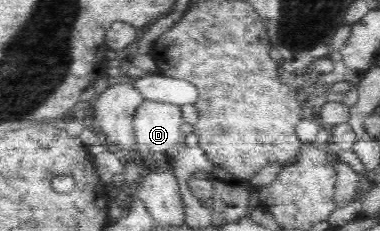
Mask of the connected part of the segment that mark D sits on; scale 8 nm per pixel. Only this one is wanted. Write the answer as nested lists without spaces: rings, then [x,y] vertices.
[[[144,101],[133,116],[133,131],[136,139],[135,152],[144,162],[156,160],[167,166],[167,156],[175,158],[180,148],[185,147],[186,137],[182,135],[181,107],[168,103]]]

